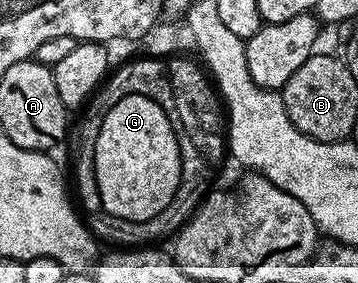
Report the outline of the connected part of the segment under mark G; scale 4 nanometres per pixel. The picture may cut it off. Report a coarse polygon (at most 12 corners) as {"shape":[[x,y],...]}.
{"shape":[[153,99],[103,117],[95,179],[103,210],[160,214],[181,180],[172,119]]}

